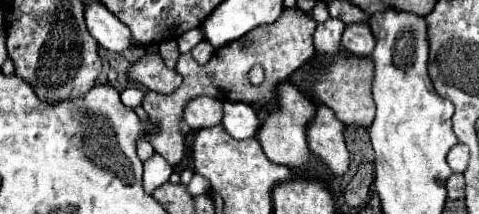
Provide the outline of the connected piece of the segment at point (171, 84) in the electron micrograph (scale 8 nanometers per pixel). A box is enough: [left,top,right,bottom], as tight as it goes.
[126,52,182,94]

